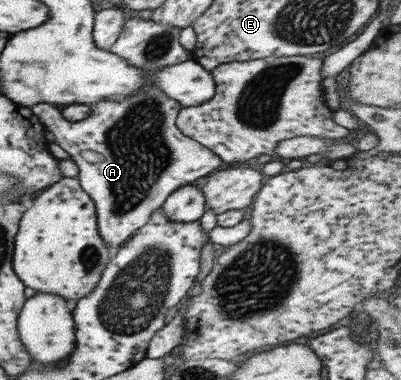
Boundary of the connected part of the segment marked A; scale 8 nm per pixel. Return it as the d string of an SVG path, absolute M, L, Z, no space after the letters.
M143 84L121 101L98 101L90 106L88 117L74 122L63 119L51 105L39 105L39 109L33 109L32 113L43 123L44 129L54 135L54 143L77 164L79 185L95 203L99 236L107 241L105 244L114 253L117 247L147 223L149 215L162 206L167 195L171 195L177 187L220 169L224 161L177 129L175 119L181 110L179 103L171 100L155 84Z

